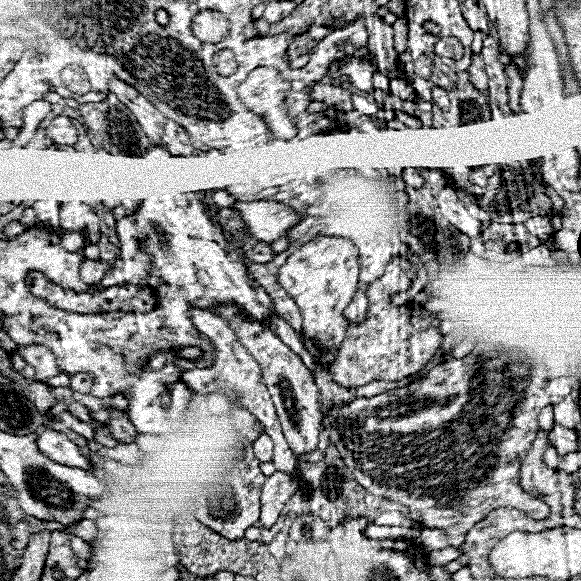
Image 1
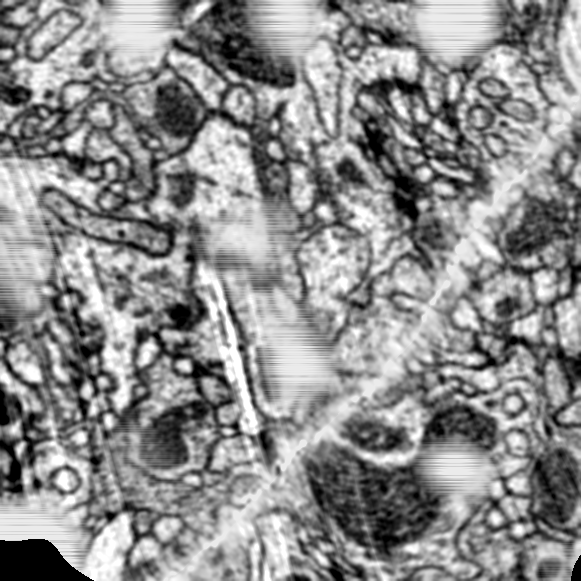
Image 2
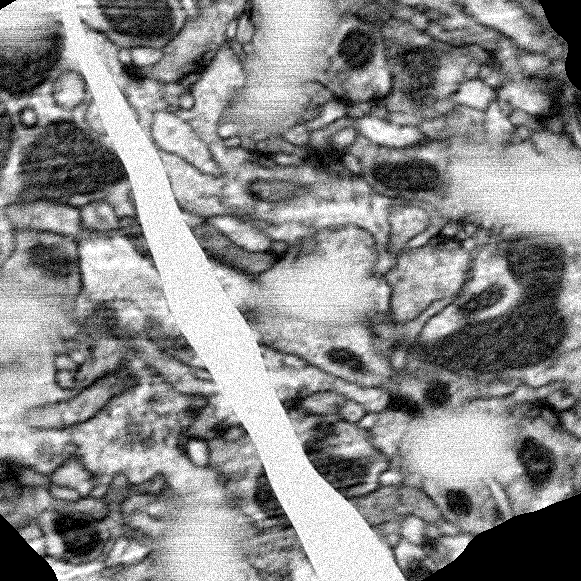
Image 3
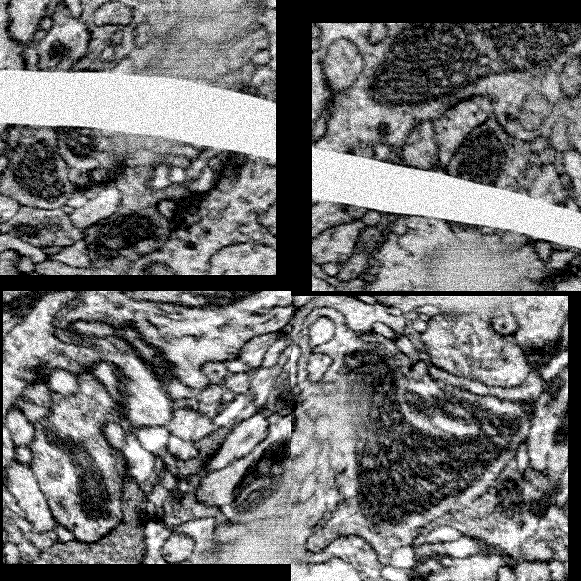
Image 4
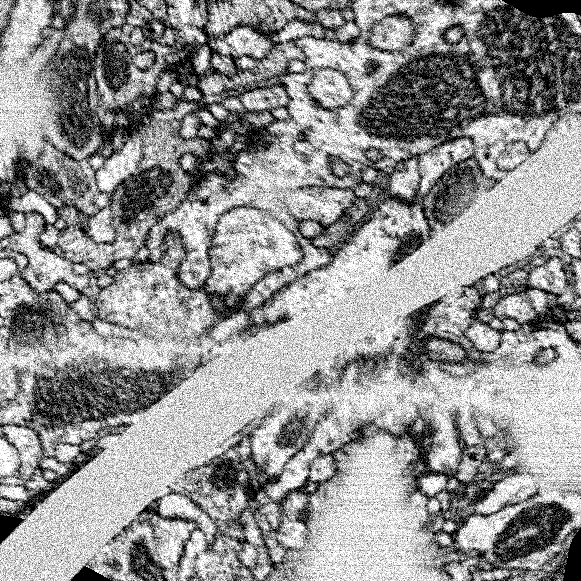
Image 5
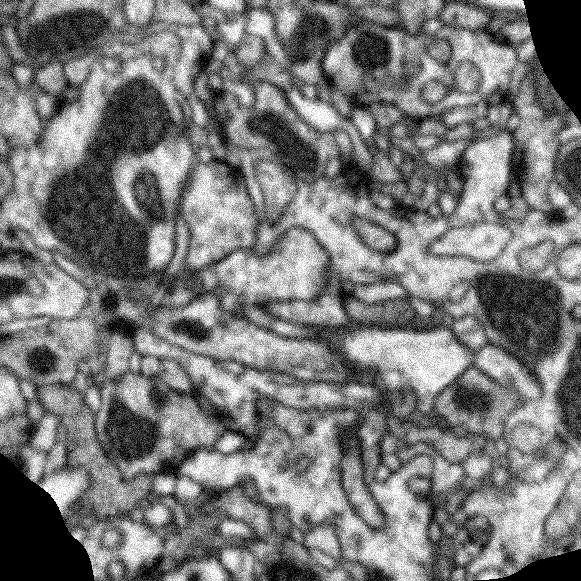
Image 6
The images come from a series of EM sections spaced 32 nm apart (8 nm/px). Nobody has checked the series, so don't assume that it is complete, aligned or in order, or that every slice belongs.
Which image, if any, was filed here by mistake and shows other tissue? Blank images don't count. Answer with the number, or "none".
none

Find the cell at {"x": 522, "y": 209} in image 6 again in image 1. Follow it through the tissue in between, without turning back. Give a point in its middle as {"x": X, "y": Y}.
{"x": 299, "y": 47}

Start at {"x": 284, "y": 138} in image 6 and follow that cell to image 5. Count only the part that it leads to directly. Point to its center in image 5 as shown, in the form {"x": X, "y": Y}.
{"x": 159, "y": 185}

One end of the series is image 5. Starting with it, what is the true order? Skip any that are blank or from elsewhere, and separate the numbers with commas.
5, 4, 1, 2, 3, 6

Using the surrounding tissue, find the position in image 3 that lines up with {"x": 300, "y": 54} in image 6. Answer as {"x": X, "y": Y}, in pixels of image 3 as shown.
{"x": 415, "y": 94}

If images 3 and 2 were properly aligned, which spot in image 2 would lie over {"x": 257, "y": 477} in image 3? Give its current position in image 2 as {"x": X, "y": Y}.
{"x": 164, "y": 415}

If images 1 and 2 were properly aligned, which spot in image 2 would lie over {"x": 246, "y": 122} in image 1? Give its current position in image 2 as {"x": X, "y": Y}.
{"x": 304, "y": 93}

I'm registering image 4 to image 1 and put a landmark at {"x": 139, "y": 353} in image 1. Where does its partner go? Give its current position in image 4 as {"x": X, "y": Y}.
{"x": 144, "y": 339}

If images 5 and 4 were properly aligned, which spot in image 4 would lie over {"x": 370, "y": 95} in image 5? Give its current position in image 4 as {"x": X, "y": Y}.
{"x": 379, "y": 61}

